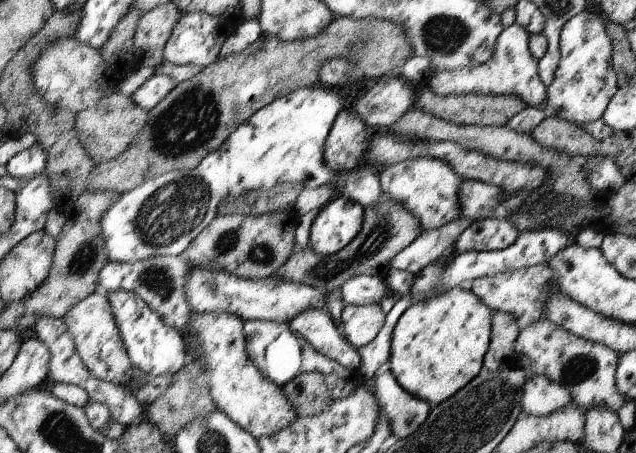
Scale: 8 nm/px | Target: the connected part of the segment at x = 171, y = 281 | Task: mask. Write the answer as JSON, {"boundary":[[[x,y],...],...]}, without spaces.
{"boundary":[[[179,255],[150,257],[134,264],[109,262],[98,274],[97,292],[108,295],[116,290],[134,292],[151,310],[162,316],[164,324],[184,332],[184,326],[190,322],[193,314],[184,290],[190,268],[190,264]]]}

